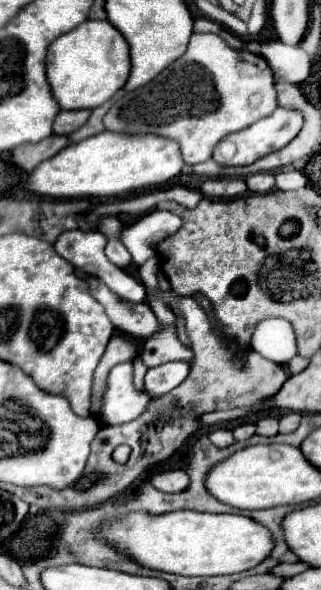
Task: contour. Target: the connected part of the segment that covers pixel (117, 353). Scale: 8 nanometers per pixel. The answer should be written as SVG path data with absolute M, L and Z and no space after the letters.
M114 334L110 338L110 342L106 346L106 352L104 352L96 372L94 372L94 394L92 394L92 408L90 408L90 412L94 416L100 414L100 396L106 388L106 376L108 376L110 368L120 364L120 362L130 362L136 356L138 356L138 348L136 348L136 344L132 342L130 336Z

